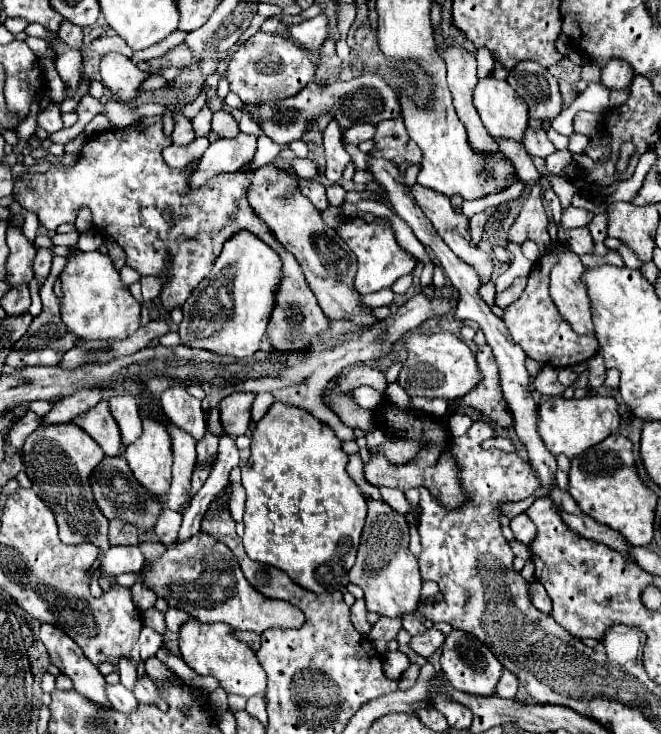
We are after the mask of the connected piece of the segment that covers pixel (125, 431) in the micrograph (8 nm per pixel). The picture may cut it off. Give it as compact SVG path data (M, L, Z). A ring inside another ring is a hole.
M112 396L108 400L110 404L110 412L114 416L114 420L120 426L120 434L122 434L122 442L124 446L132 444L140 432L142 432L142 420L138 414L138 404L134 396Z

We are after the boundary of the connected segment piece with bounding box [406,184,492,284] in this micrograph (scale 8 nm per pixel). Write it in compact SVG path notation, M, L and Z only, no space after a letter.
M412 184L412 186L406 186L406 188L412 194L412 198L416 200L416 204L422 208L422 212L430 218L430 222L434 224L434 228L442 236L442 240L450 246L450 250L458 258L462 258L464 262L468 262L472 268L476 268L476 272L480 276L480 282L486 284L490 280L490 274L492 274L492 258L486 252L482 252L478 246L472 246L470 234L468 234L468 218L462 216L462 214L458 214L458 212L454 212L454 208L450 206L450 198L444 196L444 194L440 194L440 192L436 192L436 190L432 190L432 188L426 188L422 184Z

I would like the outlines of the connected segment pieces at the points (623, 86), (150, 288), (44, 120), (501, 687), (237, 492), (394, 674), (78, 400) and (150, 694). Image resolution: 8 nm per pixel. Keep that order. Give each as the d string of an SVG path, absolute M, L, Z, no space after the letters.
M620 60L608 62L606 68L602 70L602 82L610 90L628 90L632 84L632 78L634 78L632 68Z
M142 276L140 284L142 284L144 300L154 300L154 298L160 296L160 280L156 280L152 276Z
M50 104L46 110L42 110L40 116L38 116L38 126L42 126L46 132L58 132L58 130L62 130L64 124L62 124L62 116L60 116L58 106Z
M502 670L502 676L500 676L498 684L496 684L496 694L500 698L514 698L516 690L518 690L516 676L512 672L508 672L508 670Z
M234 486L234 494L230 498L230 514L234 522L242 522L242 512L244 512L244 490L242 486Z
M400 650L388 652L388 654L384 656L384 672L386 672L386 676L392 678L392 680L398 680L408 666L410 666L410 660L408 660L408 656L406 656L404 652L400 652Z
M100 390L82 392L80 396L66 396L66 398L58 400L56 404L52 404L52 410L46 416L40 418L40 426L72 422L76 416L80 416L80 414L88 412L90 408L94 408L100 400L102 400Z
M148 676L136 680L134 696L136 696L136 700L142 702L142 704L154 704L154 706L158 706L160 710L168 710L166 698L160 694L160 690L156 690L156 686L150 682Z

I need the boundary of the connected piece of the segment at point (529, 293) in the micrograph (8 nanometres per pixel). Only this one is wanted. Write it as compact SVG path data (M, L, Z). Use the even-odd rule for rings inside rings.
M546 252L544 256L540 256L540 260L534 264L534 268L528 276L528 284L526 284L522 296L504 310L504 324L510 330L510 336L514 338L514 342L522 346L526 356L538 360L540 364L564 368L564 366L574 366L574 364L590 360L598 350L594 350L592 336L576 336L576 332L560 316L560 312L556 310L556 306L550 298L550 270L558 262L558 258L560 256L556 252Z

